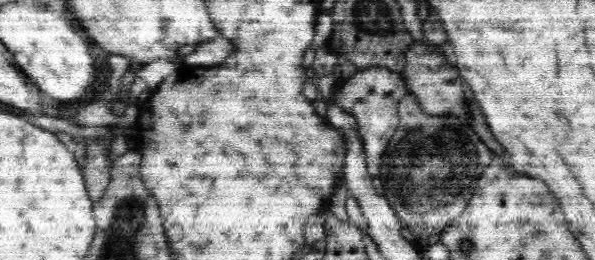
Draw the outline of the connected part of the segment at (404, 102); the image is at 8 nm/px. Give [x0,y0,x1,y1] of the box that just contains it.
[378,92,495,238]

